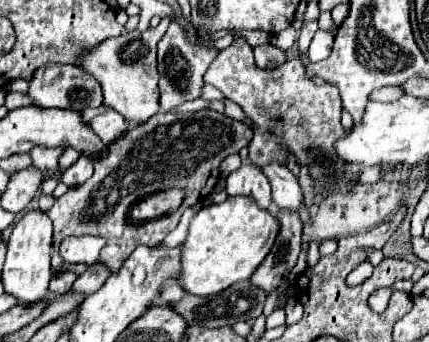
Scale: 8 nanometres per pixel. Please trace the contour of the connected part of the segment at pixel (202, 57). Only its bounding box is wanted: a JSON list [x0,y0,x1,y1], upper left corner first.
[158,22,218,112]

